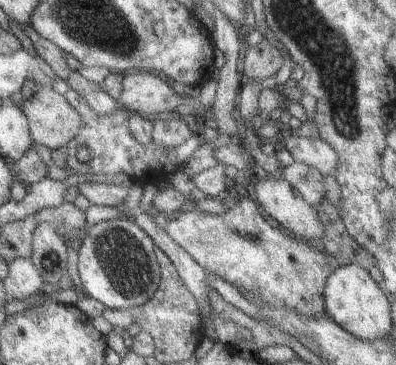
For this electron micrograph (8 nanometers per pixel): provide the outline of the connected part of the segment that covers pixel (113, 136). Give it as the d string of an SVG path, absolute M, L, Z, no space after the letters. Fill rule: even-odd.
M69 89L63 95L66 104L70 108L74 108L80 116L80 130L74 134L74 138L70 138L64 150L66 150L66 158L64 158L64 168L72 174L85 175L87 173L99 174L120 174L126 175L128 178L138 180L138 182L150 182L150 185L158 185L167 181L167 177L174 171L179 170L180 166L190 158L190 154L201 146L203 140L196 135L191 135L182 144L174 146L174 148L162 148L152 142L140 143L136 142L128 132L127 121L129 116L125 110L112 110L110 114L98 116L96 112L92 112L81 96ZM78 146L84 146L86 150L90 150L91 159L86 160L84 164L76 162L74 152Z

